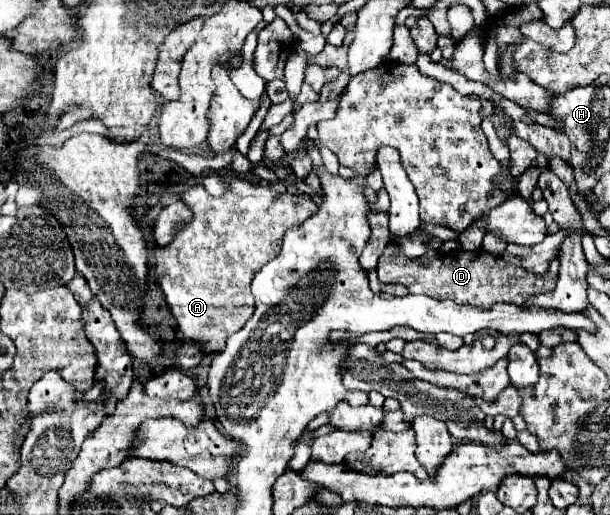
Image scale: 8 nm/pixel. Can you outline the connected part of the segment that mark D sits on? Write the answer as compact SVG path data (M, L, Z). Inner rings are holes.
M389 242L389 246L379 258L377 274L381 284L403 284L407 286L409 292L421 292L439 300L447 296L449 300L457 300L459 304L471 304L471 306L491 306L492 298L508 298L508 300L513 298L519 306L522 306L529 296L555 288L557 270L559 270L557 260L551 262L549 270L543 276L529 274L529 270L521 270L501 260L503 260L501 256L493 256L483 250L475 250L475 252L455 250L431 258L429 266L421 266L419 258L405 256L397 242Z

